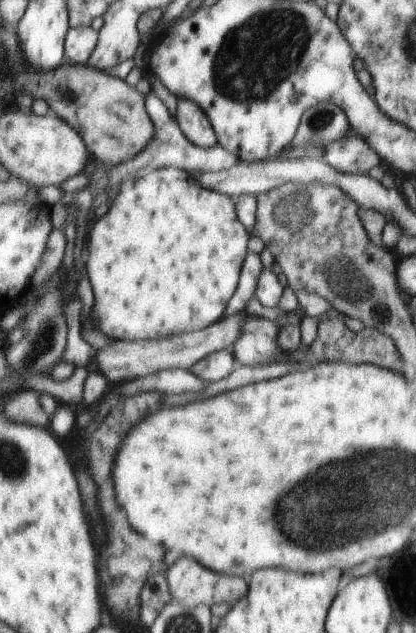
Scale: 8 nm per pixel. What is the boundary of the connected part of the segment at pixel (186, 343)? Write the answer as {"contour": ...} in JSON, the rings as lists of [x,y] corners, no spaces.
{"contour":[[[246,310],[236,312],[210,327],[183,333],[183,336],[171,336],[171,340],[151,340],[151,342],[115,340],[105,350],[99,350],[99,354],[97,354],[98,368],[105,372],[105,376],[111,378],[111,382],[131,381],[136,377],[149,376],[157,370],[189,369],[195,362],[205,358],[213,351],[233,351],[233,344],[241,334],[239,330],[243,328],[245,318],[249,314]]]}

